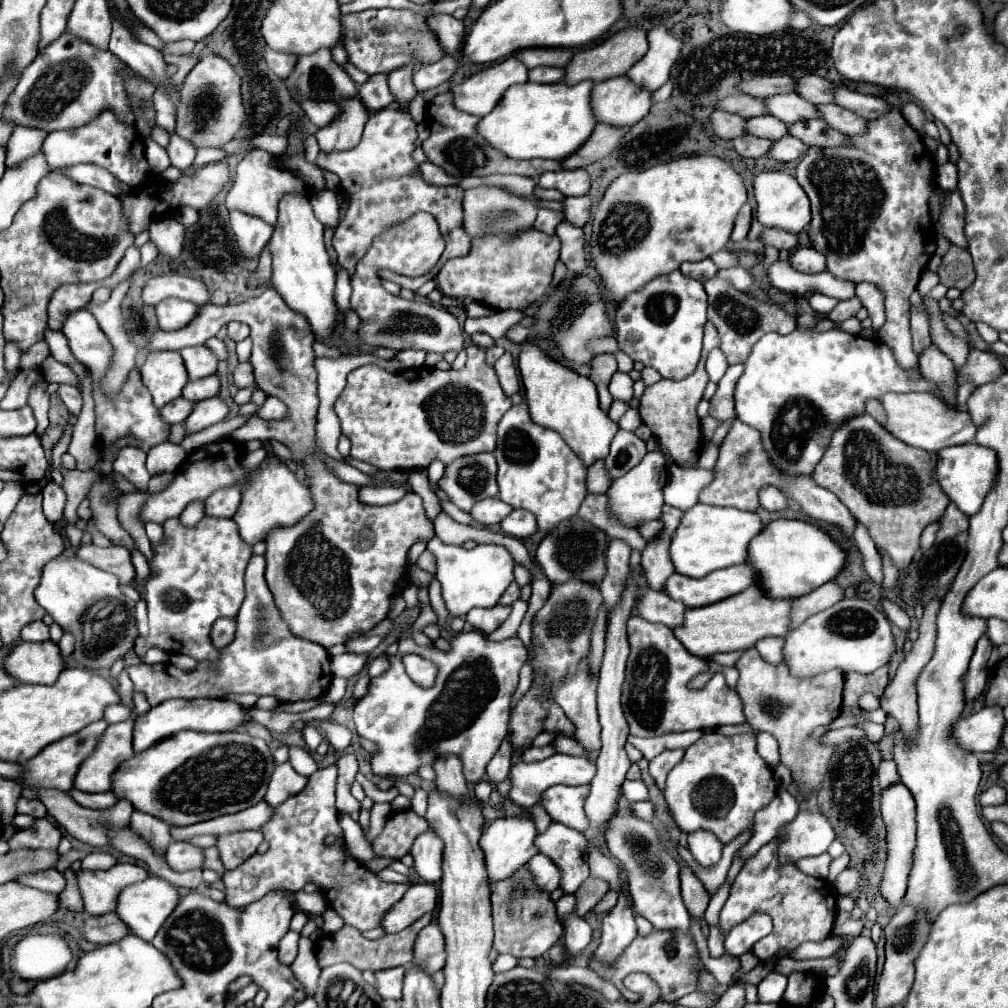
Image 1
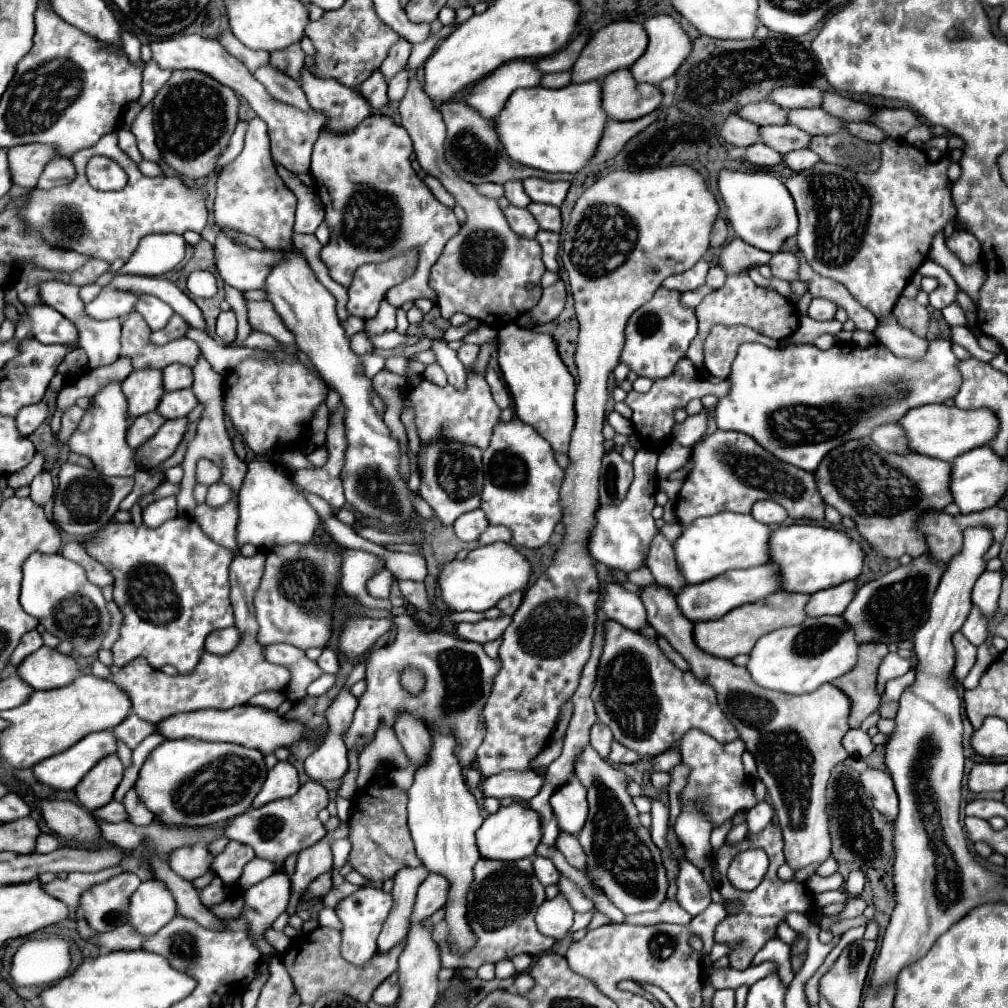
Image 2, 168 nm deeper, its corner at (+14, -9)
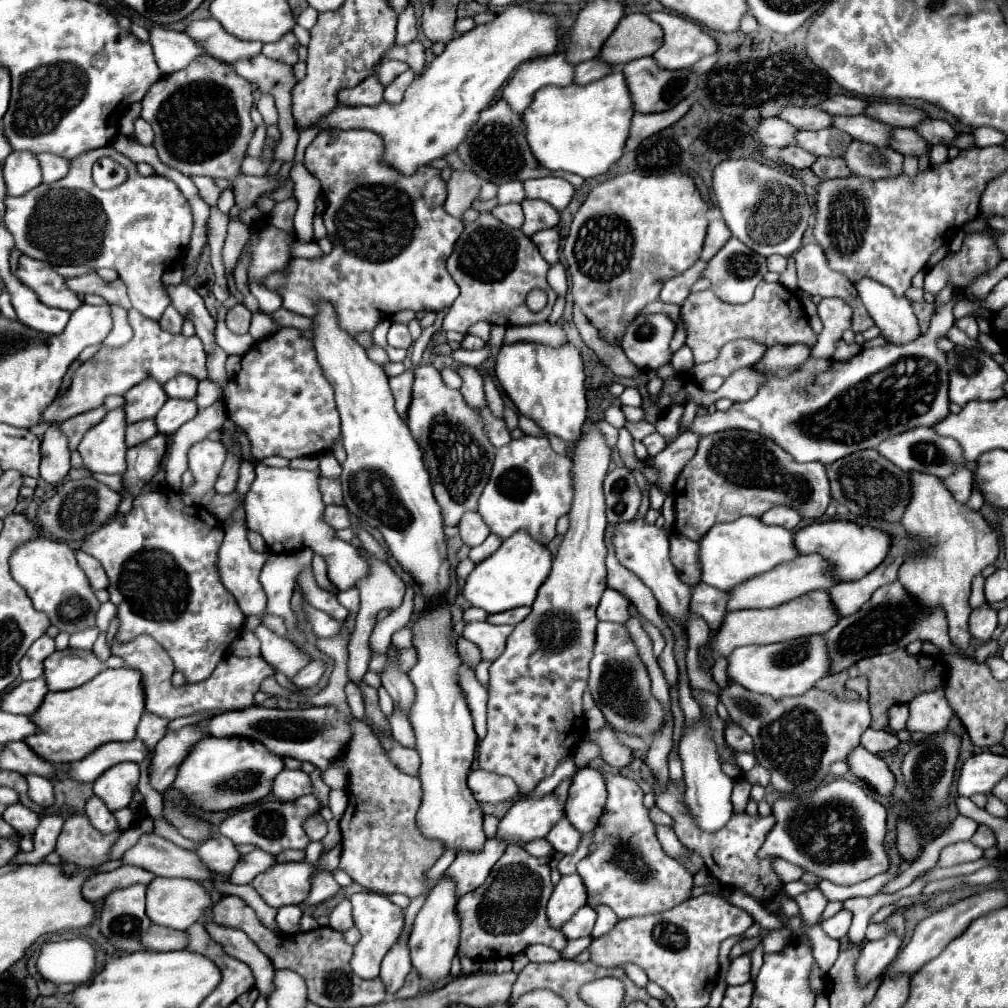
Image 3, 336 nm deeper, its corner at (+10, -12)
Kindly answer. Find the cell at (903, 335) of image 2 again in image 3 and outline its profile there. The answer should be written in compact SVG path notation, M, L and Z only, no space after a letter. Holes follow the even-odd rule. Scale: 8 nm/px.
M872 278L858 280L856 290L868 314L890 344L906 344L920 334L918 320L912 312L912 304L908 298L896 296L890 288Z

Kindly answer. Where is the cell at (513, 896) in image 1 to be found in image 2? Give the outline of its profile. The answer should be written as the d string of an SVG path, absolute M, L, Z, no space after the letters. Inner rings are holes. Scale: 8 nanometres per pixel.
M480 859L474 869L472 889L468 891L468 923L478 937L478 943L470 949L470 953L466 953L464 957L454 957L448 951L448 941L446 941L448 927L444 925L444 909L436 911L428 921L424 921L424 927L432 929L432 939L440 947L442 967L478 969L484 963L498 963L504 959L512 959L520 953L540 955L556 943L552 941L552 937L544 937L536 929L534 917L542 901L544 901L544 887L540 885L540 881L536 881L530 859L524 859L524 861ZM442 943L444 943L444 949L442 949Z

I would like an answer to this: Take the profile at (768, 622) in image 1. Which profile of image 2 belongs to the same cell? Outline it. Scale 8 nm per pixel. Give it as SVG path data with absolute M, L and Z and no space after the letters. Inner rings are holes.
M772 593L770 597L764 597L762 601L756 603L746 603L740 605L732 611L728 611L720 619L712 621L696 621L694 623L694 643L708 655L722 657L722 659L734 659L740 653L750 653L756 641L774 629L780 627L790 627L790 625L800 625L800 621L806 619L804 615L804 605L808 603L808 595L800 593Z

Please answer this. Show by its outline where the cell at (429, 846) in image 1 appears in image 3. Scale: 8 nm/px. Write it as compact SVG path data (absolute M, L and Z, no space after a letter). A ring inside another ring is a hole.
M396 942L388 952L388 956L382 960L382 970L380 970L380 980L384 982L386 992L390 996L394 996L404 986L410 970L412 970L412 964L410 964L408 946Z

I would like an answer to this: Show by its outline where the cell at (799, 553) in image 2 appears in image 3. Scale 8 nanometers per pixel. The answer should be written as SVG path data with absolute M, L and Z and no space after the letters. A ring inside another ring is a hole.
M846 520L814 522L796 532L796 548L800 548L800 554L820 552L822 556L828 556L828 560L832 560L832 564L840 568L840 578L844 582L860 580L862 576L872 572L886 558L890 546L892 546L892 538L888 532L874 526L860 526L856 522L846 522Z

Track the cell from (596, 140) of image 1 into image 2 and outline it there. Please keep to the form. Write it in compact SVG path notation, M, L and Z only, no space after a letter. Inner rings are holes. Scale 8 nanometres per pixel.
M656 111L652 115L646 115L642 119L636 119L634 123L618 123L618 121L608 121L604 127L604 135L598 143L598 149L594 153L594 157L590 159L592 165L600 165L608 159L612 159L616 153L620 153L620 149L626 145L628 139L632 139L634 135L638 135L642 129L646 129L648 123L652 123L656 119Z

